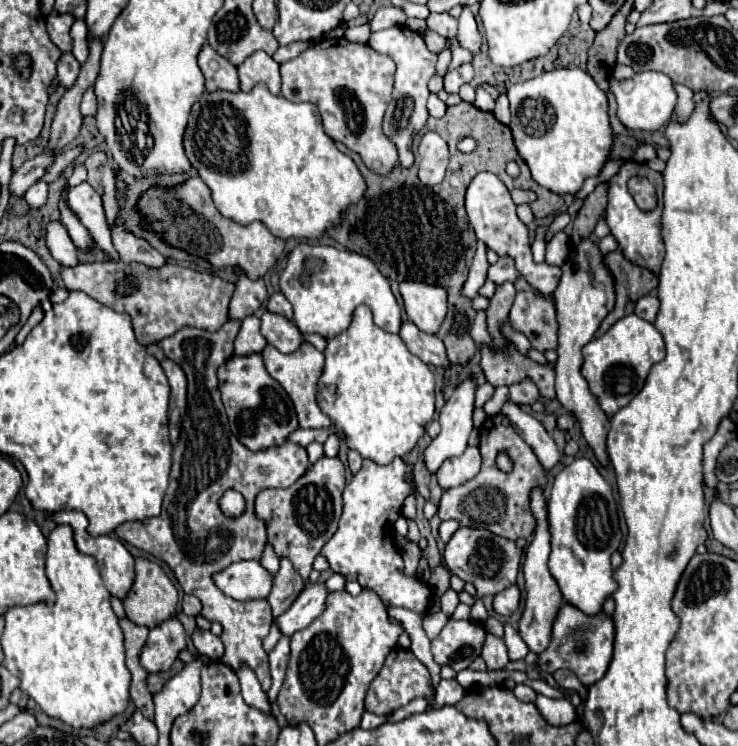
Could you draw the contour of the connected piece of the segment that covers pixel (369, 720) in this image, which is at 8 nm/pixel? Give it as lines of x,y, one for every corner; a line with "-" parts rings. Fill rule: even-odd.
363,712
363,720
361,720
361,728
363,730
371,730
371,728
377,728
385,722
387,718
385,716
377,716
373,712

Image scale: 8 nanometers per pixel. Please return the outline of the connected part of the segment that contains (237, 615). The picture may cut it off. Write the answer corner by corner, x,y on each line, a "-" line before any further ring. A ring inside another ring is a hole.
241,274
239,282
235,284
235,294
231,298
229,304
229,318
239,318
239,320
227,320
217,332
207,332
207,330
199,330
199,328
181,328
179,332
175,332
175,336
167,336
159,342
159,346
163,348
167,358
173,358
187,374
189,380
189,390
187,390
187,416
191,420
191,424
181,424
181,440
179,444
173,446
173,466
171,466
171,474
169,474
169,488
165,492
163,498
163,510
157,518
147,518
147,520
135,520
135,522
123,522
115,534
121,540
127,540
129,544
153,554
155,558
161,558
163,562
169,564
169,568
175,572
175,578
179,580
181,588
185,594
193,594
203,602
203,610
201,616
207,618
209,622
219,622
223,626
223,646
225,646
225,654
221,656
221,662
231,666
233,670
239,670
243,666
251,668
257,674
257,680
261,684
261,688
267,692
271,688
271,674
269,674
269,660
267,660
267,652
263,650
261,642
263,638
269,634
269,626
271,626
271,606
267,602
237,602
231,596
223,594
215,582
213,582
213,574
221,572
223,568
231,566
233,562
239,560
261,560
263,556
263,548
267,544
267,534
265,534
265,524
259,522
259,518
253,512
253,500
255,494
261,488
287,488
291,486
299,476
305,474
305,470
309,468
309,458
305,448
293,444
293,442
285,442
281,446
275,448
267,448
265,452
251,452
247,450
229,430
227,424
227,414
221,408
221,402
217,398
217,368
229,360
233,356
233,344
237,338
237,332
241,328
241,320
245,316
251,316
261,302
267,298
267,290
265,290
265,282
259,280
249,280
245,274
-
261,468
267,468
269,472
263,474
-
227,490
237,490
243,494
245,498
245,512
237,518
229,518
221,506
219,500

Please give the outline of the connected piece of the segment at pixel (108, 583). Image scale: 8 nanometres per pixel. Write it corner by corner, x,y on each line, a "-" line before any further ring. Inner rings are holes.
79,510
55,512
55,514
51,514
51,520
53,520
55,524
67,524
67,526
73,528
77,550
83,552
83,554
89,554
89,556
93,556
93,558
97,560
97,566
99,566
99,570
101,570
101,578
103,578
105,588
107,588
113,596
123,598
123,596
129,592
129,588
131,588
131,584
133,584
133,578
135,578
133,556
129,554
129,550
127,550
117,538
113,538
113,536
97,536
97,538
89,536
89,532
87,532
89,520
87,520
87,516
85,516
83,512
79,512

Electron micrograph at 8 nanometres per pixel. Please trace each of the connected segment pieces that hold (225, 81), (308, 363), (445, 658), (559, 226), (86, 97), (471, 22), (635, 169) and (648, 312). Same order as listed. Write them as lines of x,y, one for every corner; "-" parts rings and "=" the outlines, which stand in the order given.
209,44
203,46
199,54
199,68
205,76
205,88
209,92
215,90
227,90
227,92
237,92
239,88
239,78
237,78
237,68
229,64
223,56
219,56
=
305,342
301,346
301,350
297,350
293,354
281,354
275,346
267,344
265,350
261,352
261,356
263,356
267,372
283,386
283,390
293,400
297,418
299,418
299,426
301,428
329,428
331,418
321,412
321,408
317,406
317,400
315,400
315,384
319,382
319,372
323,370
323,354
=
449,618
439,636
431,640
431,652
439,666
451,666
455,672
461,672
481,654
483,642
483,626
469,620
=
563,212
563,214
559,214
555,220
553,220
553,224
549,226
549,234
547,234
547,240
555,234
555,232
559,232
559,230
563,230
567,224
571,222
571,216
567,214
567,212
=
89,88
89,90
83,94
81,114
83,114
83,116
93,116
95,112
97,112
97,96
95,96
95,90
=
465,8
465,14
459,16
457,40
459,40
459,46
467,48
471,54
477,54
481,50
483,36
481,36
481,32
477,28
477,22
475,22
475,16
471,14
469,8
=
633,160
625,162
619,172
609,180
609,206
607,206
607,212
605,212
605,218
607,218
607,224
611,228
611,234
617,238
619,242
619,250
625,254
625,258
629,258
633,264
639,264
639,266
645,266
649,270
653,270
655,274
659,274
659,268
661,268
661,262
663,262
663,256
665,256
665,246
663,246
663,240
661,240
661,232
659,232
659,218
661,218
661,202
655,210
651,212
643,212
633,196
629,194
627,190
627,182
631,176
635,174
641,174
641,176
649,176
653,174
653,170
647,166
647,164
637,164
=
643,296
635,306
635,314
647,322
653,322
657,312
659,312
659,300
655,296

